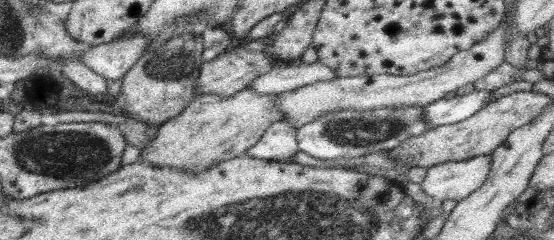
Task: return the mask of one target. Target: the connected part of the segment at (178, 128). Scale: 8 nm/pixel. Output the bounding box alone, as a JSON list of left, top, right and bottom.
[140,87,285,173]

